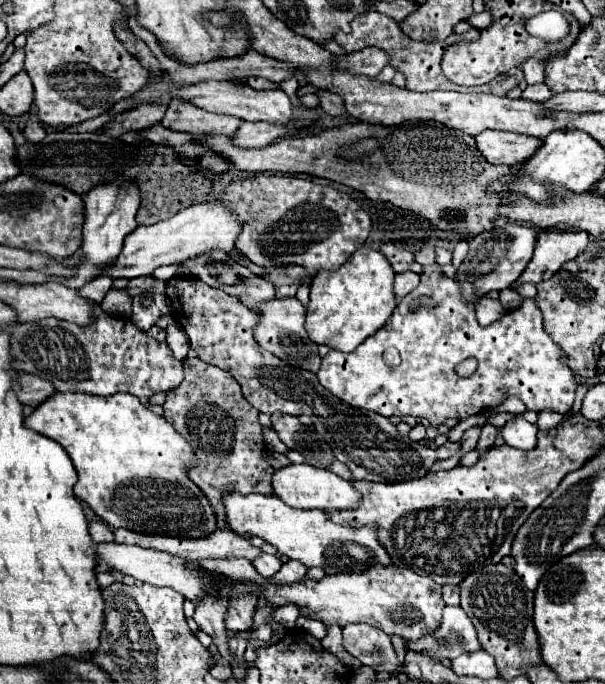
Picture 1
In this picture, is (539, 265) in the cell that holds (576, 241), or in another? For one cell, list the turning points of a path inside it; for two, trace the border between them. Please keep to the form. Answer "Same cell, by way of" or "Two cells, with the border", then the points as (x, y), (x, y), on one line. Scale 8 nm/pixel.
Same cell, by way of (550, 252)

